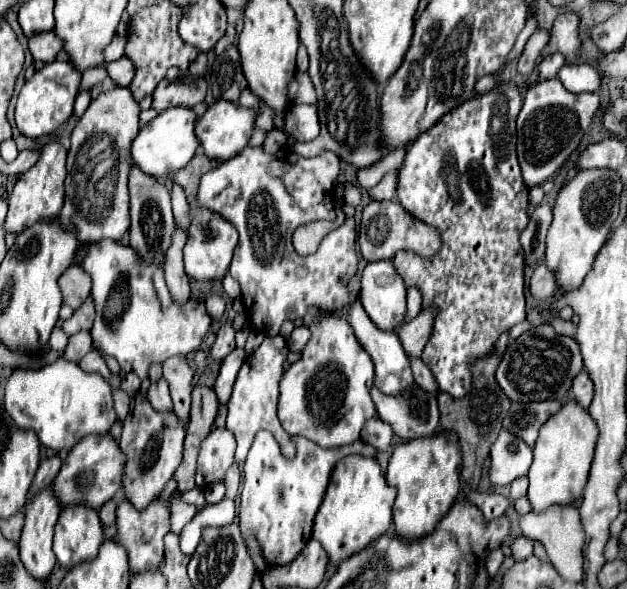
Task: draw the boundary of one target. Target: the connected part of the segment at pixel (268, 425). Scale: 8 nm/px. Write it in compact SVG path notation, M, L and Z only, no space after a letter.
M283 336L265 338L263 344L245 358L237 380L233 384L233 394L227 404L227 430L231 430L237 438L237 452L235 462L237 464L245 461L248 451L253 443L254 437L259 430L271 430L275 434L277 442L287 450L289 454L295 452L295 442L291 440L291 434L287 434L277 418L277 400L279 400L279 380L285 374L285 364L289 356L289 344Z

